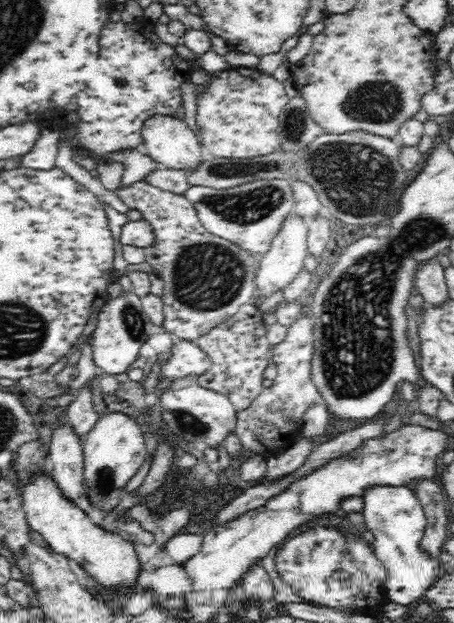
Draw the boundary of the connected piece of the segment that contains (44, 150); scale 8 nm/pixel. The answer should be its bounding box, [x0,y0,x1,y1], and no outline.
[19,128,61,171]

